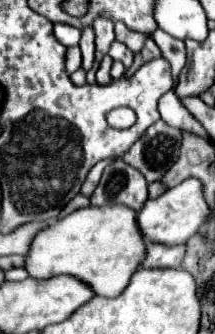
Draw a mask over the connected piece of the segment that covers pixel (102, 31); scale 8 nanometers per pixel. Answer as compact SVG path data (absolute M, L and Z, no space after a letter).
M95 20L93 24L93 30L95 30L95 44L97 44L97 52L95 52L95 62L93 62L93 68L87 72L87 83L95 84L95 72L103 60L103 56L109 52L113 40L115 40L115 34L113 34L113 24L109 20Z

